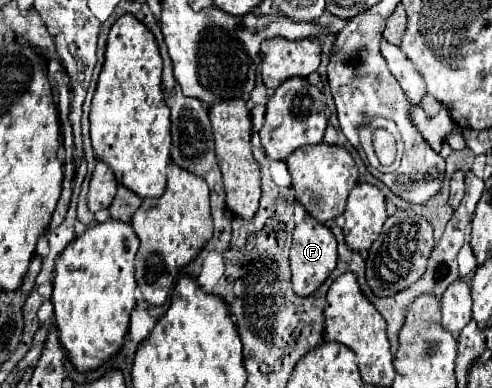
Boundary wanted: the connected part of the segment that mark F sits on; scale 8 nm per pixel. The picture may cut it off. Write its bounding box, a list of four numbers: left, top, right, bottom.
[290,215,338,297]

